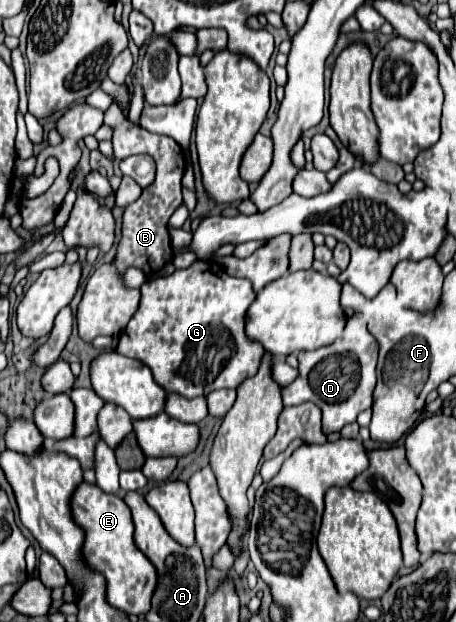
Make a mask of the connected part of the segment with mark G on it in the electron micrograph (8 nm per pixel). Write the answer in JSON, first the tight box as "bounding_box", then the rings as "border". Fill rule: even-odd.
{"bounding_box":[116,260,264,398],"border":[[[196,260],[186,270],[176,270],[166,278],[146,280],[140,290],[140,306],[120,334],[120,344],[116,350],[148,366],[156,384],[166,392],[176,392],[186,398],[208,396],[212,390],[238,388],[246,378],[256,374],[264,348],[244,336],[244,316],[256,298],[248,280],[226,274],[226,270],[214,260]]]}

